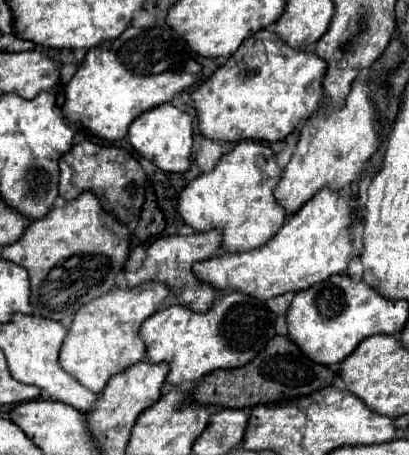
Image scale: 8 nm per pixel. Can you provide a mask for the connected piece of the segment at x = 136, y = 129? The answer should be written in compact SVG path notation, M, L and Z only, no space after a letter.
M162 104L162 106L156 106L156 108L140 114L140 118L136 118L136 122L132 122L128 136L130 136L132 148L140 156L144 156L152 164L156 164L160 170L186 172L190 168L194 126L192 126L192 118L186 112L178 110L176 106Z

